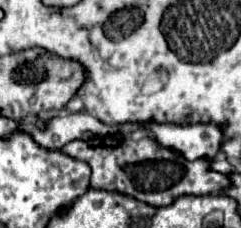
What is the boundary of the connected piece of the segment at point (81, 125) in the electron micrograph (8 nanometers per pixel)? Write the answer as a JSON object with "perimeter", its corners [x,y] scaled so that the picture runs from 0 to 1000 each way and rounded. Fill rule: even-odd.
{"perimeter":[[[353,487],[303,496],[278,513],[220,513],[187,575],[137,544],[79,539],[83,579],[124,592],[187,654],[253,654],[261,636],[369,610],[369,601],[436,601],[436,592],[527,592],[552,566],[577,566],[577,539],[519,539],[519,548],[436,548],[394,513],[369,513]]]}

